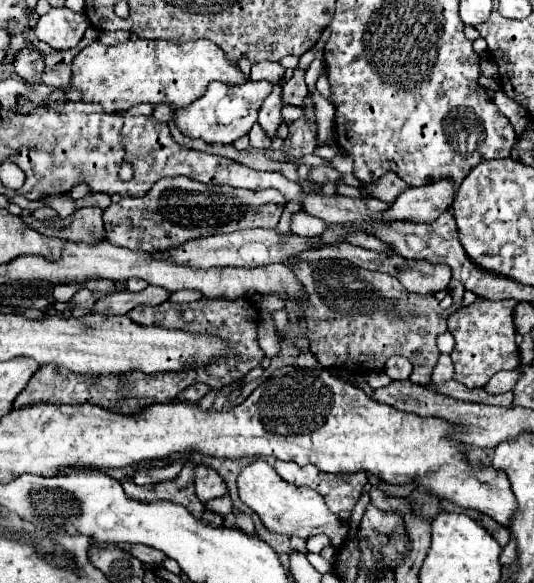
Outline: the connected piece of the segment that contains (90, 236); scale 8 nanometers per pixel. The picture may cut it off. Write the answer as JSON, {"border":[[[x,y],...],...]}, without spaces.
{"border":[[[97,206],[91,208],[79,208],[69,218],[65,218],[67,234],[65,238],[69,242],[85,242],[85,244],[99,244],[105,240],[105,228],[103,228],[103,210]]]}

